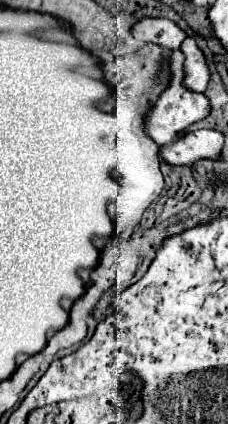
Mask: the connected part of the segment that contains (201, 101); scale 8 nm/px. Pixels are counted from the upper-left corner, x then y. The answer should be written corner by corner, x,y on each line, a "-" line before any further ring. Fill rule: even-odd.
180,50
172,52
172,56
168,58
168,66
170,66
170,72
172,72
170,86
168,86
168,90
162,92
160,100
156,104
152,104
152,108
148,112
148,118
146,118
146,132
158,144
172,144
172,142
176,142
180,138
182,130
186,130
194,122
204,120
210,114
210,110
212,110
212,104
210,104
206,94
192,92
192,90
188,90
184,86
184,76
186,76
184,74
184,52
180,52

